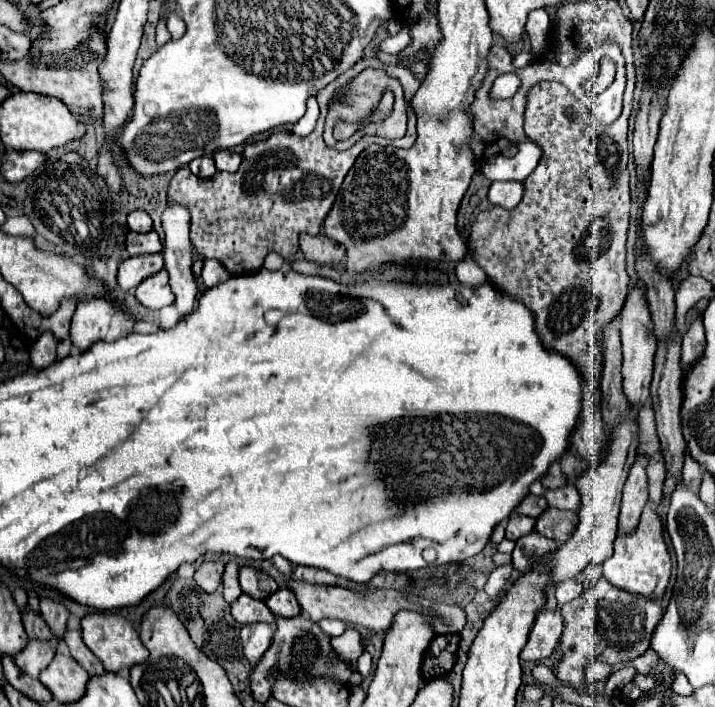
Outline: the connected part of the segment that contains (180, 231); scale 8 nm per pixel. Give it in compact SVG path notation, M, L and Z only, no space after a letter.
M167 205L163 213L165 229L165 269L169 273L169 285L175 295L175 307L183 319L195 307L197 285L191 273L191 243L189 243L189 215L179 205Z

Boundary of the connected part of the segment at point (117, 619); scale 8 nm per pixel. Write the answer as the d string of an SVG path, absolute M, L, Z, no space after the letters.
M109 611L87 613L81 619L81 635L83 635L85 645L103 661L107 671L121 671L121 667L129 669L135 663L141 663L149 657L149 651L141 643L141 639L139 639L137 631L133 629L133 625L117 613L109 613Z

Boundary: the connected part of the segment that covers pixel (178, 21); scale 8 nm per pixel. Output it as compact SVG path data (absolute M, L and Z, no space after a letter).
M171 13L167 19L167 29L171 33L171 39L181 39L185 33L185 23L177 13Z

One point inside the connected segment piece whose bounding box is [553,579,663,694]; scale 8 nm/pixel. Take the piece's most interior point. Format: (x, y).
(603, 608)

